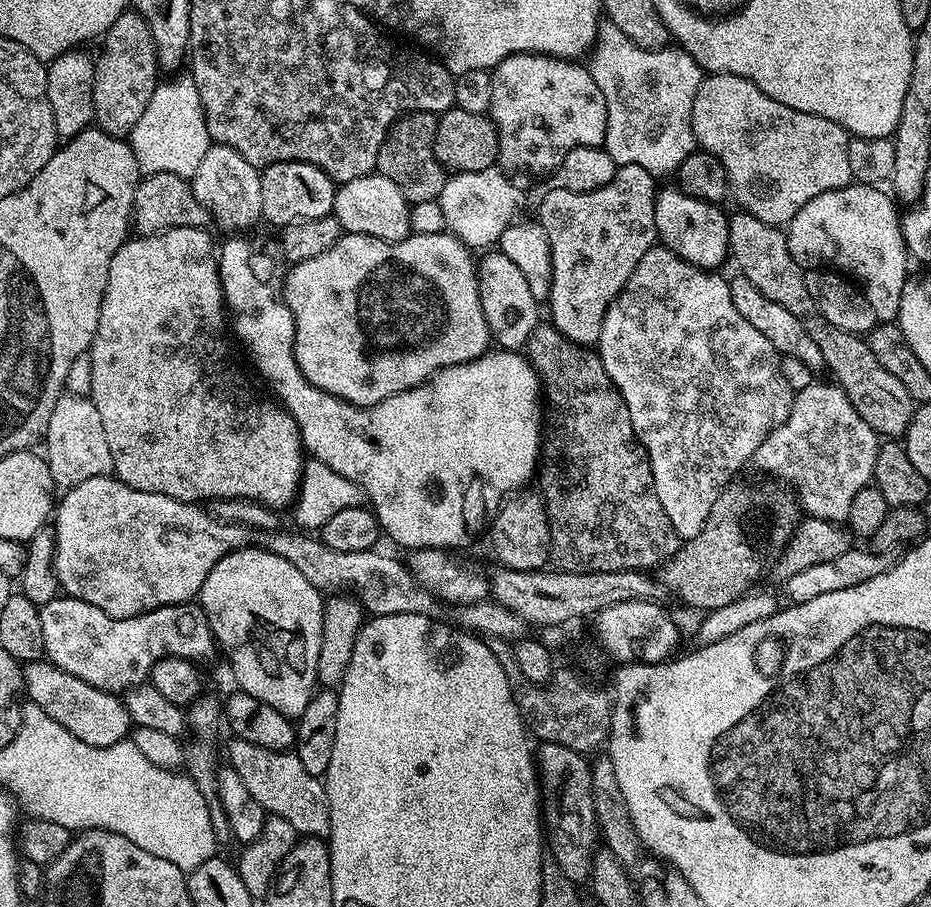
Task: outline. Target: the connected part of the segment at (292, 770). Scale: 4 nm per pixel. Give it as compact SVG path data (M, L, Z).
M233 739L228 748L227 763L242 777L242 782L254 794L265 813L286 818L301 837L327 837L330 830L330 806L321 777L310 774L296 757L295 751L275 752L254 746L245 740Z

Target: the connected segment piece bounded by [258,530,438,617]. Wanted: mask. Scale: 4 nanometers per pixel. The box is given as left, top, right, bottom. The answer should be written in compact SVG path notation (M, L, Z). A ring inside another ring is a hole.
M273 531L264 534L258 540L259 547L265 552L278 554L278 558L286 558L298 570L302 570L306 582L314 586L321 594L348 594L360 601L361 608L369 617L389 616L390 614L422 614L435 617L438 601L432 593L423 588L412 577L407 563L403 559L395 560L392 556L383 556L380 550L370 552L343 552L342 550L330 550L323 539L312 534L296 532Z

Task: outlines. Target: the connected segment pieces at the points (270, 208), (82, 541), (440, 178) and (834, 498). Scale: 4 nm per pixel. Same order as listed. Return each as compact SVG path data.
M301 160L278 162L261 171L260 181L262 182L262 217L265 221L287 226L297 224L299 220L313 220L332 215L338 185L318 166Z
M115 475L86 478L86 482L78 482L78 486L67 489L61 496L64 497L61 500L59 497L54 508L54 531L56 533L54 570L56 571L57 585L62 589L63 595L73 596L82 602L90 602L90 606L98 606L98 610L110 614L115 620L125 620L162 606L187 604L195 601L202 590L202 582L206 582L206 574L210 574L210 570L214 570L214 566L218 566L218 562L223 556L237 552L238 549L253 543L253 529L243 528L241 524L227 524L224 520L217 520L211 511L204 509L203 512L200 509L203 507L196 502L175 500L166 494L154 494L146 490L134 490L129 484L123 484Z
M409 112L400 117L382 142L382 150L378 150L376 172L390 178L398 190L402 190L409 205L418 202L439 200L442 186L446 179L446 170L436 160L434 154L434 134L438 116L434 112Z
M813 382L793 395L790 414L778 427L772 429L770 435L762 442L762 446L758 446L754 464L764 471L761 473L779 478L791 486L798 497L801 509L808 516L819 520L844 522L850 514L850 502L854 502L854 494L873 483L874 462L878 458L882 440L872 429L870 422L866 422L866 418L862 418L862 414L854 410L847 394L835 383L827 383Z

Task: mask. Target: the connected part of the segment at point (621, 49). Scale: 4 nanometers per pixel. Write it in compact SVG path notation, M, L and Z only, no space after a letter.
M604 22L590 49L590 71L602 98L606 98L606 138L602 147L616 165L642 166L657 178L675 173L680 163L697 147L692 132L694 94L702 69L679 46L639 48L618 26Z

